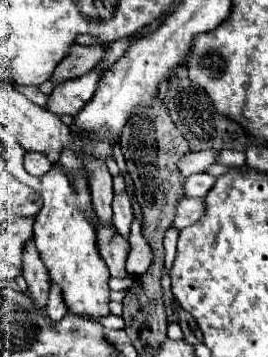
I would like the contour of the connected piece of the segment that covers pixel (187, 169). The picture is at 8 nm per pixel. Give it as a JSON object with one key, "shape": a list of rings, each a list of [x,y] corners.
{"shape":[[[198,151],[198,153],[186,153],[180,161],[178,161],[178,171],[188,177],[194,173],[202,173],[208,165],[214,163],[216,151]]]}

